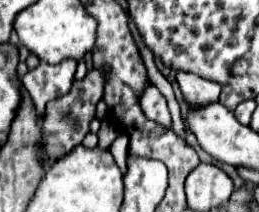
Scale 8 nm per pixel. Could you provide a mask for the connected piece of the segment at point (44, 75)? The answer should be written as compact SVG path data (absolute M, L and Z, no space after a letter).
M62 60L62 64L40 62L38 68L28 70L22 78L24 88L30 92L38 116L44 116L44 108L50 100L66 94L74 80L78 60Z

